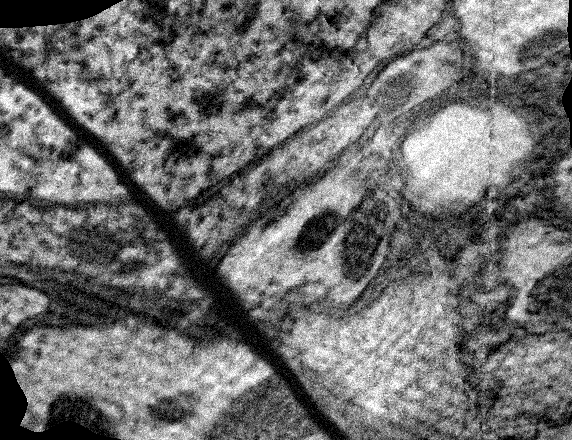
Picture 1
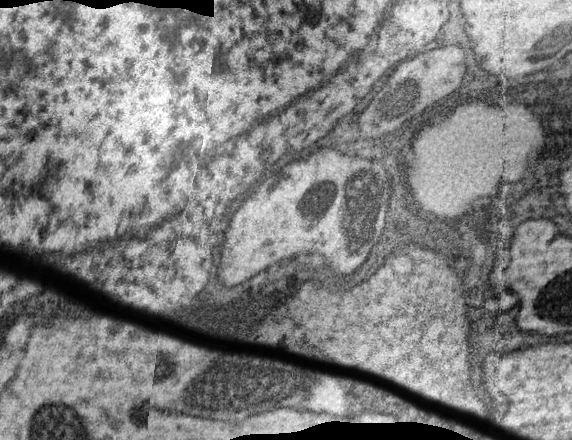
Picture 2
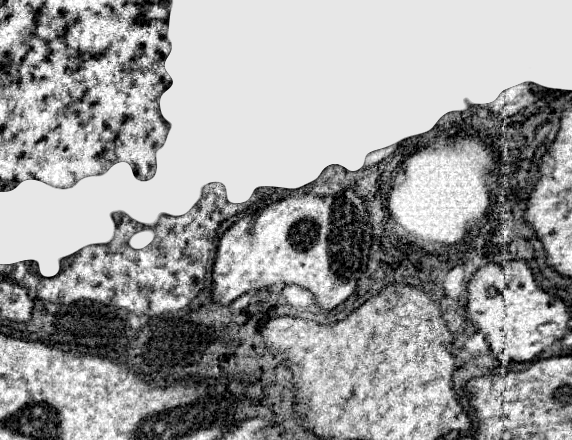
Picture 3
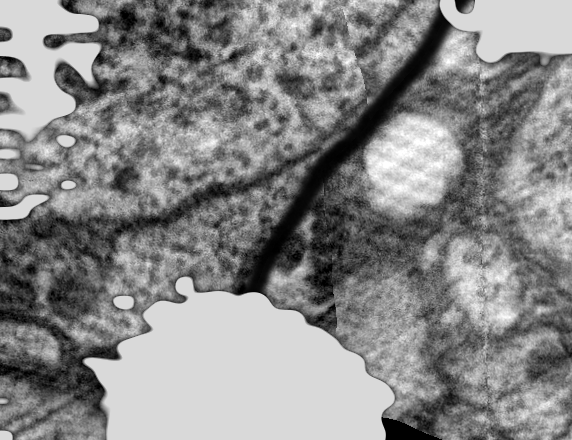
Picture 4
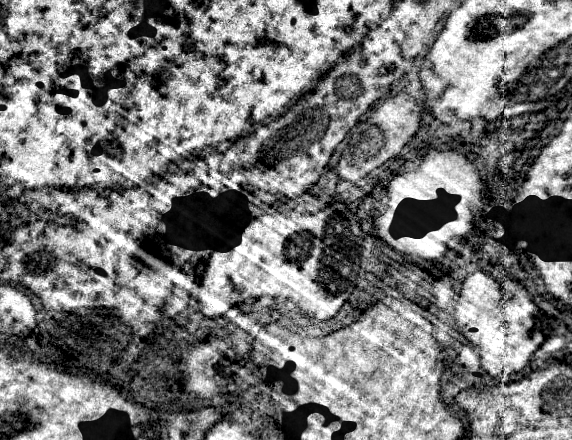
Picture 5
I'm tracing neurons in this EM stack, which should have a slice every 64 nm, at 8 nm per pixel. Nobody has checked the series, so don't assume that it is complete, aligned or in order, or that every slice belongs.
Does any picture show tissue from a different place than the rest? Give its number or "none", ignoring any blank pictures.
none

